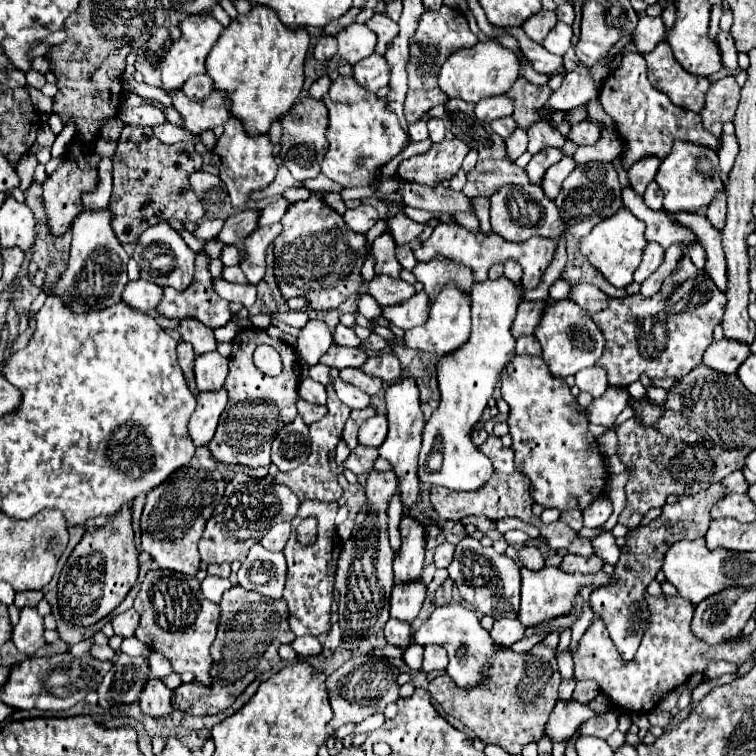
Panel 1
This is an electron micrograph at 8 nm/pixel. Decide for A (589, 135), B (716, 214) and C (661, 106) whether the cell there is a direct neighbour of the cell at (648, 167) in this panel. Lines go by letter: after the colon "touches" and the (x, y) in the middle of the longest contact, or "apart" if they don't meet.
A: apart
B: apart
C: touches (645, 157)

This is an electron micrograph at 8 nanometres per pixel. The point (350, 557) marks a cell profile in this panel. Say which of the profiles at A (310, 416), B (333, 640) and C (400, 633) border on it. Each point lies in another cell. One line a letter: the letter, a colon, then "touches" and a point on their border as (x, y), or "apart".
A: apart
B: touches (340, 630)
C: touches (384, 625)

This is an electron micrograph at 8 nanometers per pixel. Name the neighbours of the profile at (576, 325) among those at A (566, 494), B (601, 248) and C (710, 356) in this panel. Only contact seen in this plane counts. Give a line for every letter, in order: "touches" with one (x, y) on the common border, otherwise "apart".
A: touches (548, 369)
B: apart
C: apart

